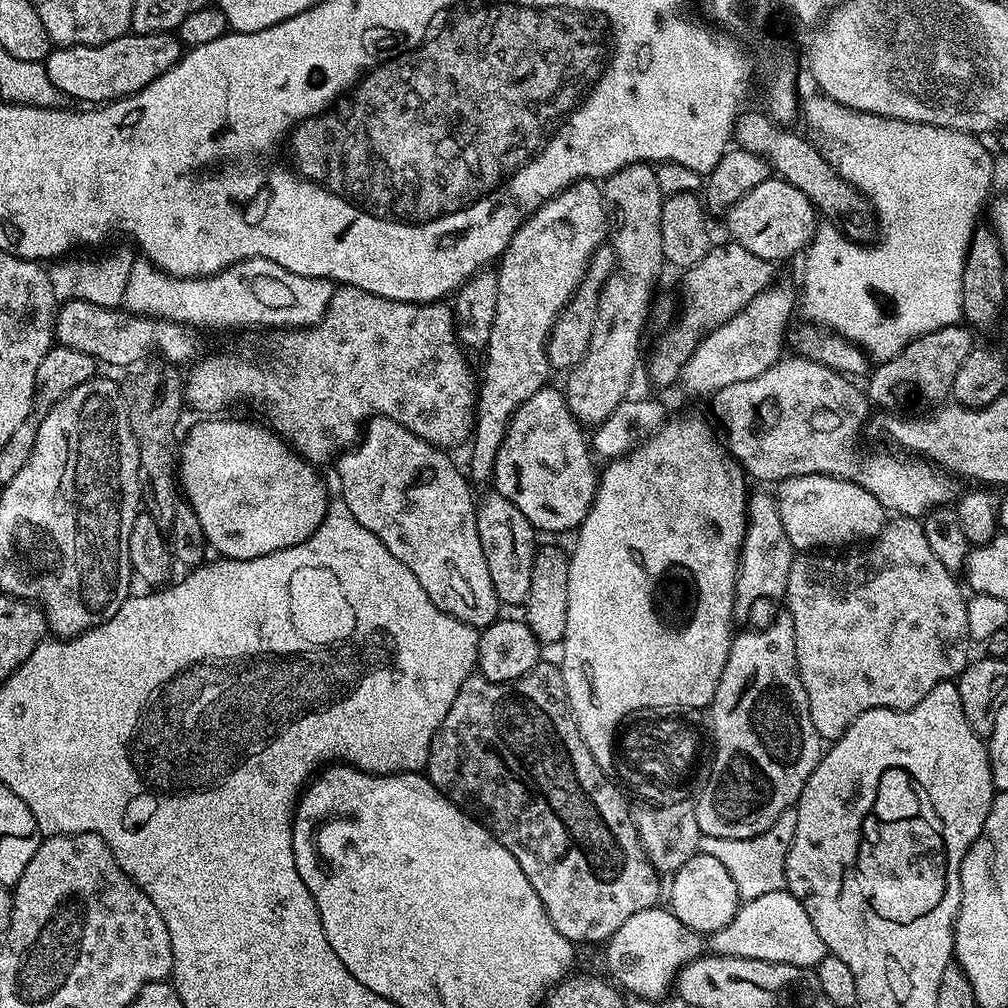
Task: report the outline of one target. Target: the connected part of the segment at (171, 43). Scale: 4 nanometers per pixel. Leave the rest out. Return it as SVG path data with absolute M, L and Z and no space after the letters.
M155 32L145 36L119 36L105 44L56 46L43 65L61 97L68 99L69 96L72 100L85 100L83 103L88 106L99 106L142 90L177 64L181 55L182 45L175 35Z

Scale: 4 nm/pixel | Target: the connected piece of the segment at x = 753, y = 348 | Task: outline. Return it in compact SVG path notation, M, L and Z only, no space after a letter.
M773 286L747 304L743 312L728 319L700 341L680 372L679 385L692 396L710 396L736 382L750 381L777 363L788 336L794 296L786 288Z

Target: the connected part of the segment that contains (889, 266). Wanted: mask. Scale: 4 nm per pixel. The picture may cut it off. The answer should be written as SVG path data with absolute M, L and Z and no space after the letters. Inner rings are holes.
M815 94L808 101L802 104L802 120L808 127L807 135L813 144L830 162L830 166L838 175L853 184L859 192L872 205L872 210L878 225L879 239L871 246L868 244L858 244L854 240L849 240L839 227L832 222L824 222L816 229L812 236L812 242L806 249L804 260L804 312L811 323L827 328L829 332L837 332L842 338L846 338L852 344L857 344L864 349L865 353L873 361L883 362L894 358L896 353L901 352L912 340L917 340L922 334L942 330L951 324L959 324L962 320L964 303L962 302L962 280L964 278L964 267L968 258L968 247L972 242L974 230L978 227L976 220L980 216L980 207L984 204L984 198L992 188L992 175L996 168L992 165L992 156L988 153L988 148L983 144L979 135L953 128L943 128L942 126L930 126L929 124L915 124L905 120L891 120L885 116L875 116L869 112L855 112L853 108L842 106L834 102L829 96Z

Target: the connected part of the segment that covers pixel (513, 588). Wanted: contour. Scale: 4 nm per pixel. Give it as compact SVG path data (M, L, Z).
M495 490L489 496L479 497L476 505L476 521L478 522L478 542L482 542L482 554L486 554L486 566L490 566L490 582L494 582L494 594L501 605L523 605L530 594L530 574L534 566L534 558L538 547L538 533L530 522L526 522L526 514L514 506L506 498L502 498Z

